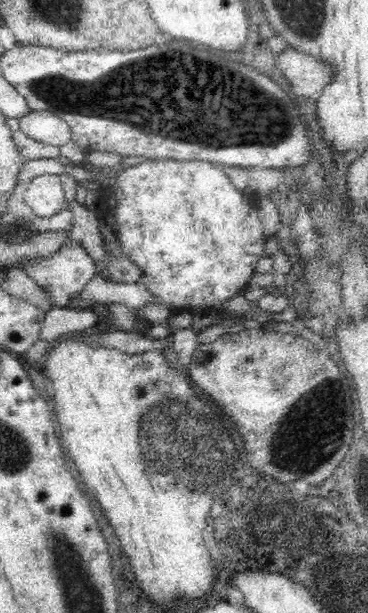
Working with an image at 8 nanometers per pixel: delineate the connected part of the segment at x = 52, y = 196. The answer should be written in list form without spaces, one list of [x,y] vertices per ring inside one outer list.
[[[40,175],[28,183],[25,203],[36,216],[50,218],[65,208],[64,189],[60,175]]]

